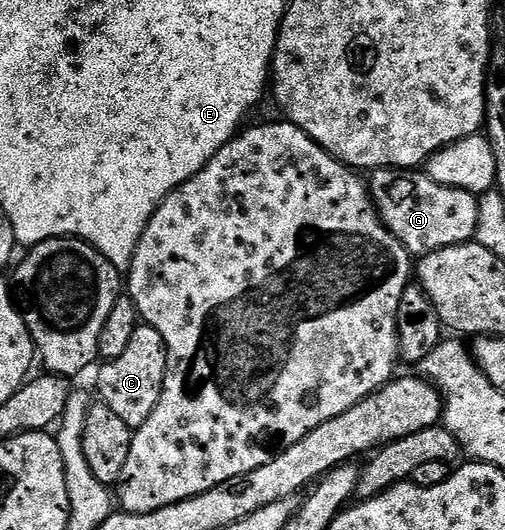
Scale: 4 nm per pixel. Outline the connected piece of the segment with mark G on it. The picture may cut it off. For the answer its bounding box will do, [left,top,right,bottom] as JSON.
[366,169,480,259]

